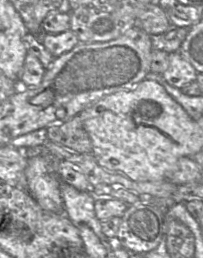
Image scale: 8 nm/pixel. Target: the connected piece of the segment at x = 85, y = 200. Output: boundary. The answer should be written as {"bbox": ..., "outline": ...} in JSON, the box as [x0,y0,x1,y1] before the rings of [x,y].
{"bbox":[62,184,109,242],"outline":[[[69,184],[62,185],[62,211],[78,228],[89,225],[101,239],[108,242],[109,238],[101,233],[100,220],[94,211],[95,196],[90,190],[80,191]]]}

